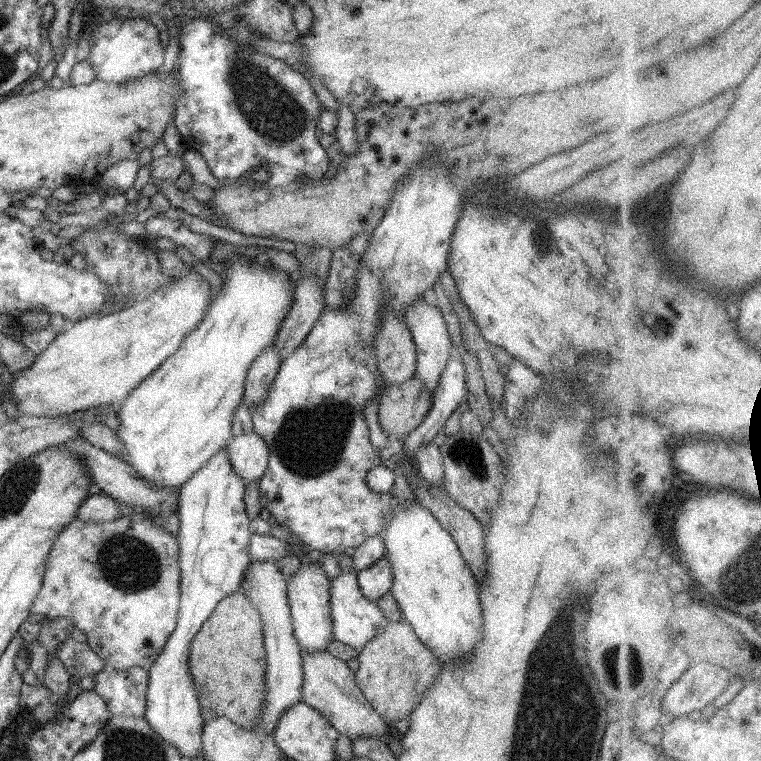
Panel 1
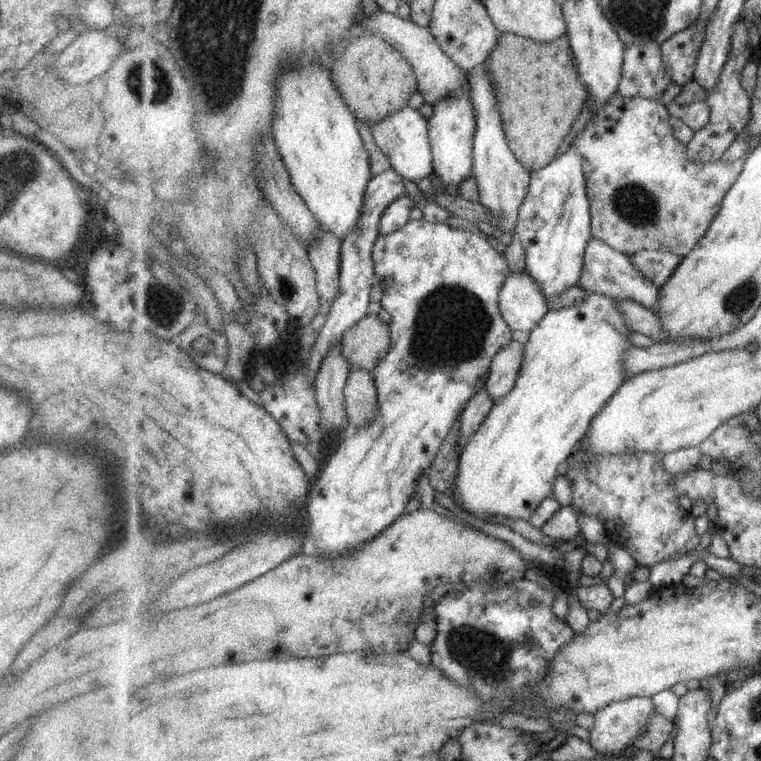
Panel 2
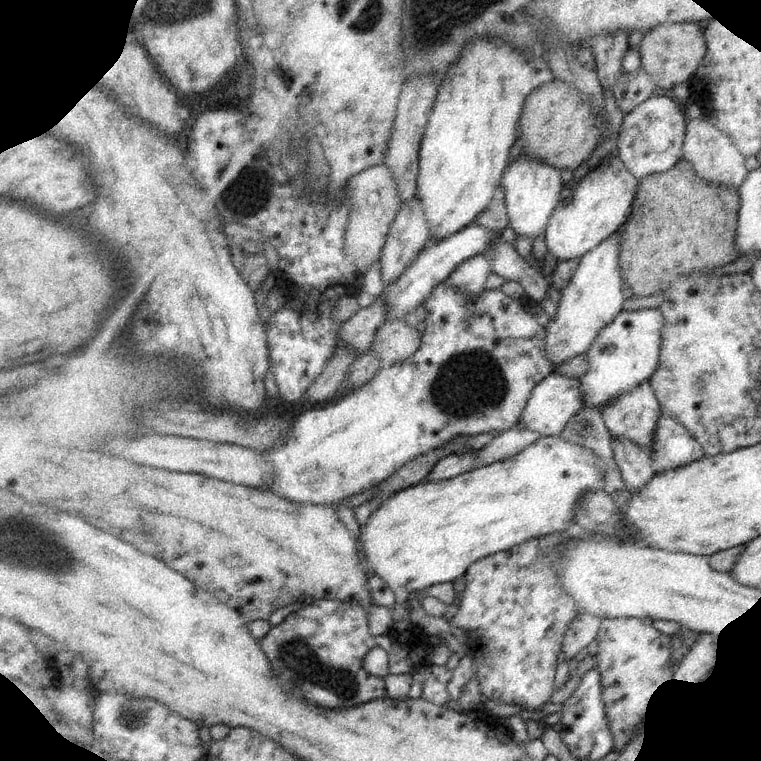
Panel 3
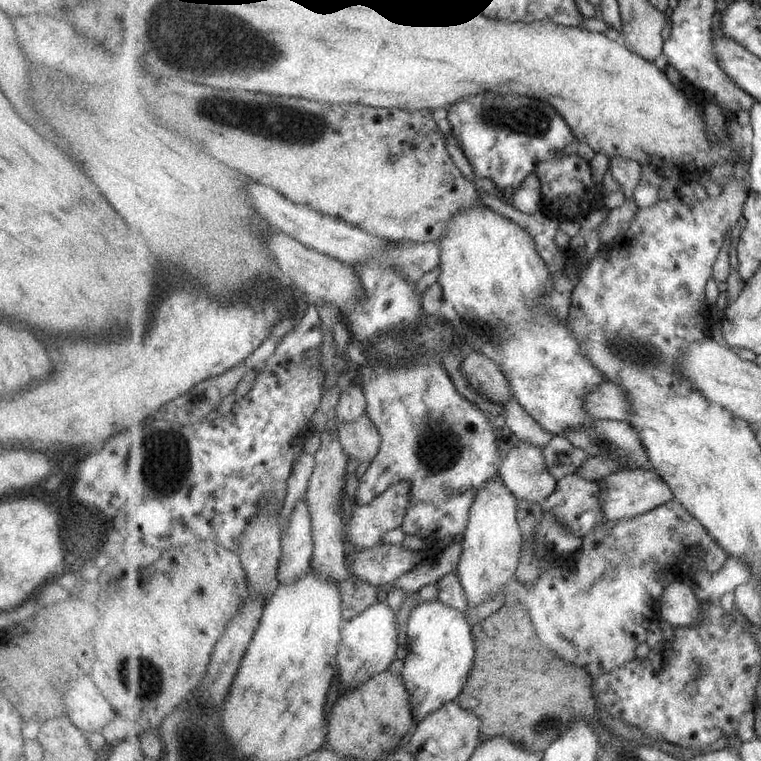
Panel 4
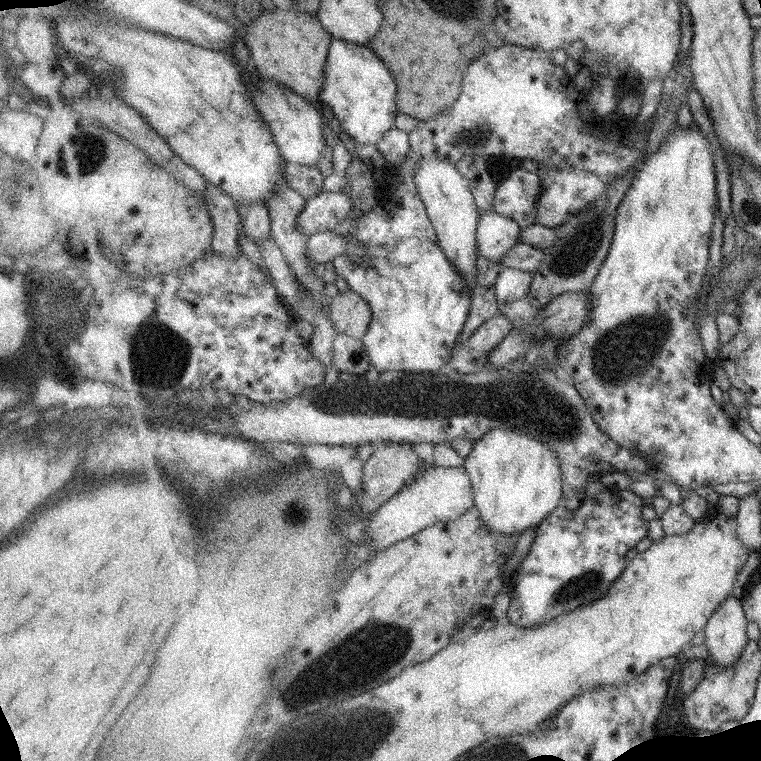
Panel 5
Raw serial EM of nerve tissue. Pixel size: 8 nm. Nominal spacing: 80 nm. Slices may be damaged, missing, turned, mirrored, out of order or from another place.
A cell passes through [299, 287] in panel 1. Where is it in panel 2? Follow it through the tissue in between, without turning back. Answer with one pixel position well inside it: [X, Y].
[474, 411]

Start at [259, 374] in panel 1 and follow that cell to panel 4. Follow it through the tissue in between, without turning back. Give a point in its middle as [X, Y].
[527, 430]

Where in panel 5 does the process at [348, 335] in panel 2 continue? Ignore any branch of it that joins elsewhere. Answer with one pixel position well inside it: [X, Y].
[350, 314]

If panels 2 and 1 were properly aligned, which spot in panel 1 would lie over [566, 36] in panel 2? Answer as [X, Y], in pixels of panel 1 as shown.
[206, 731]

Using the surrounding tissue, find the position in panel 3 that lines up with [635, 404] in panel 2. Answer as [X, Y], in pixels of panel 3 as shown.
[578, 551]

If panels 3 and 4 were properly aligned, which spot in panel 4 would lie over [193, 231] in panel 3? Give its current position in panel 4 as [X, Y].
[144, 388]

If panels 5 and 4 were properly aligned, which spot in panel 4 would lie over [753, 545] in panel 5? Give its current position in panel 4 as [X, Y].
[691, 118]

